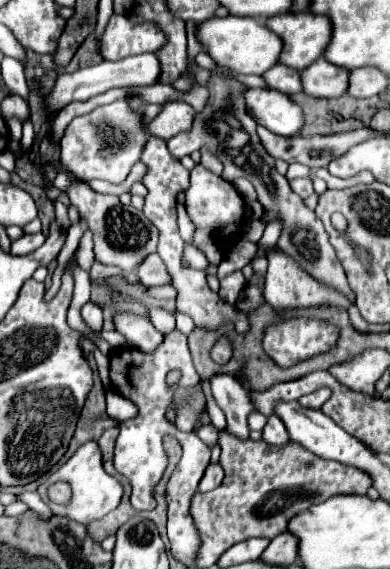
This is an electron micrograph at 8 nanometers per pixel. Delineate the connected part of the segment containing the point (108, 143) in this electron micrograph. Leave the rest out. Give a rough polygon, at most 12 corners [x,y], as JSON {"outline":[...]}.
{"outline":[[126,102],[66,126],[60,168],[120,184],[146,132]]}

